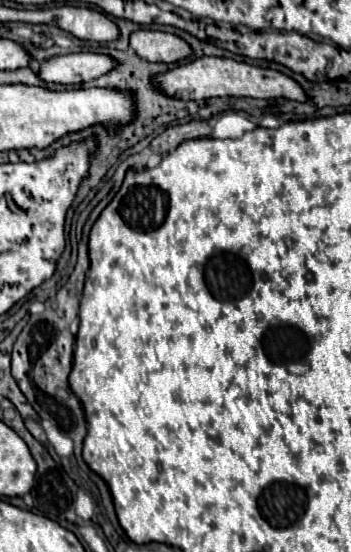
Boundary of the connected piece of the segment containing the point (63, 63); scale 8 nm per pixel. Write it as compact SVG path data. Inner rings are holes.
M71 53L55 59L47 59L39 67L39 77L53 83L83 83L93 81L121 65L119 59L101 53Z

